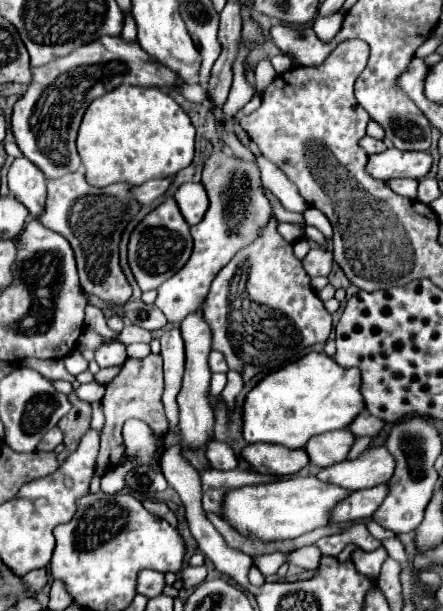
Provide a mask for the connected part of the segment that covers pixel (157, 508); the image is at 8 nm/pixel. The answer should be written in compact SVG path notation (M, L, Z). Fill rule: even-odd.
M144 500L142 504L144 504L144 508L146 508L150 514L166 520L170 526L176 528L176 516L174 516L174 512L172 512L166 504L162 504L162 502L152 502L152 500Z

